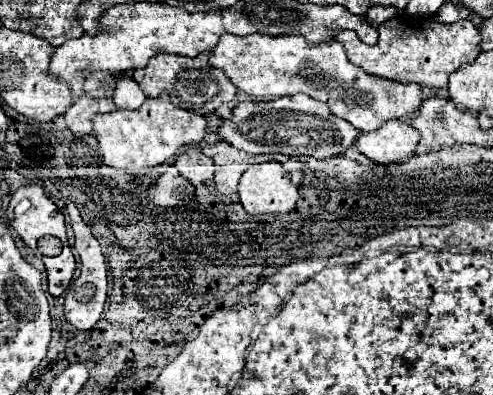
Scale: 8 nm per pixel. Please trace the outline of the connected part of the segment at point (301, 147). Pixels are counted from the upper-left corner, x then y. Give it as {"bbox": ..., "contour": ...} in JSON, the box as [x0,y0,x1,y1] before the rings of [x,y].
{"bbox":[218,95,360,161],"contour":[[[290,95],[266,103],[244,101],[232,111],[232,119],[226,119],[218,129],[220,139],[252,155],[310,155],[320,161],[346,153],[356,143],[358,135],[360,131],[356,127],[332,115],[326,103],[320,103],[308,95]]]}

